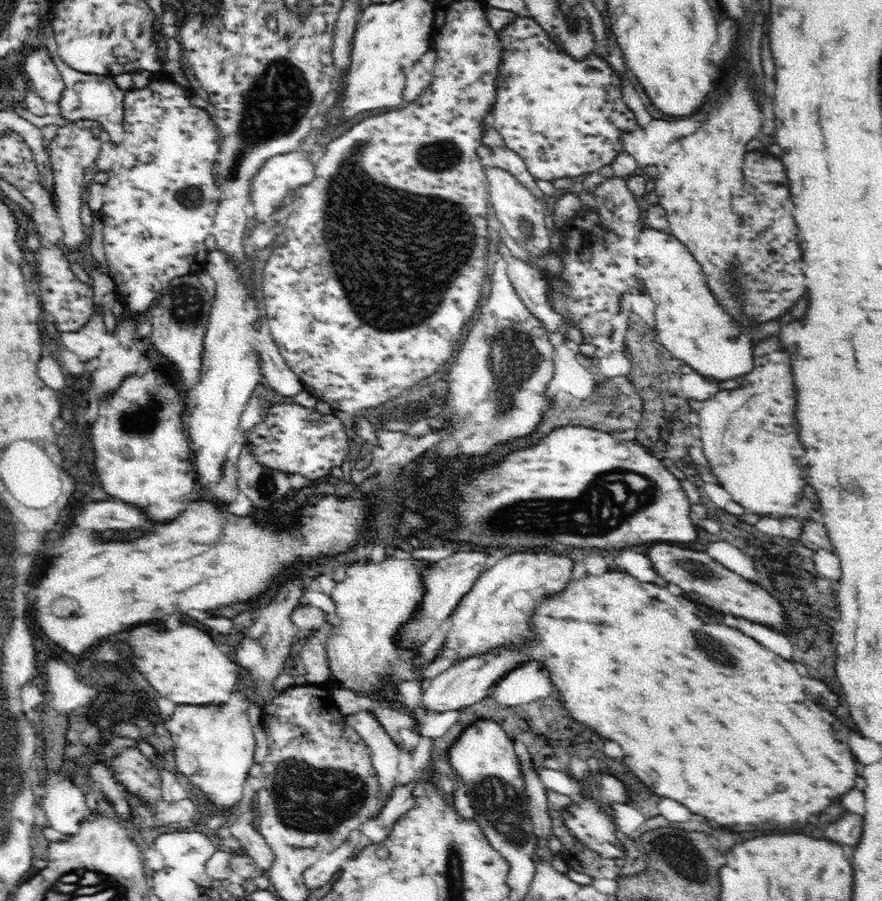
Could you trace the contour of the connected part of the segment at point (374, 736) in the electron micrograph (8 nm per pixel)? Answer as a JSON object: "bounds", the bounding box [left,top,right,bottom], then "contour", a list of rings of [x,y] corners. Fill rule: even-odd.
{"bounds":[345,710,402,820],"contour":[[[366,710],[361,714],[347,716],[345,719],[346,724],[364,739],[369,748],[369,755],[379,779],[380,803],[378,812],[374,814],[374,819],[379,820],[396,784],[400,784],[398,764],[402,752],[371,712]]]}

